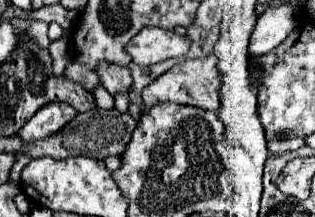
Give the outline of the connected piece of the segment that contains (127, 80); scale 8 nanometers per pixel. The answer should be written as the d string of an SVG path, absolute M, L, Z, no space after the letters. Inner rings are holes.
M100 61L98 77L100 77L102 85L106 87L106 91L110 95L114 95L118 91L130 91L132 77L130 77L130 69L128 67L122 67L122 65L116 65L116 63L108 63L108 61Z

